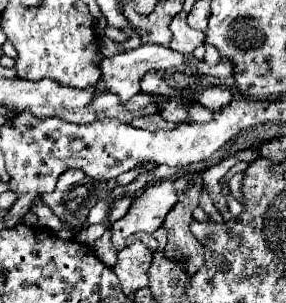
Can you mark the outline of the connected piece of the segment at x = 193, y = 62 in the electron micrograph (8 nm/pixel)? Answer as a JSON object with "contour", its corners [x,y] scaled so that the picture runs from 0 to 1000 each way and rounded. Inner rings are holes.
{"contour":[[[486,149],[465,168],[416,175],[402,188],[367,188],[360,195],[360,208],[353,208],[353,261],[339,267],[332,314],[360,314],[367,300],[381,300],[381,307],[402,307],[437,340],[437,333],[451,333],[465,314],[479,314],[493,300],[486,294],[486,274],[493,274],[493,261],[500,261],[500,248],[514,234],[535,234],[535,228],[591,228],[591,221],[626,221],[626,215],[696,221],[703,241],[745,248],[745,254],[780,254],[780,261],[815,248],[815,221],[787,195],[773,195],[752,221],[731,221],[717,201],[689,201],[675,182],[626,182],[605,162],[591,162],[591,155],[563,155],[563,149]]]}

